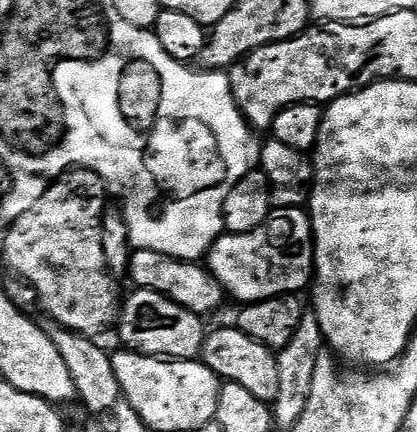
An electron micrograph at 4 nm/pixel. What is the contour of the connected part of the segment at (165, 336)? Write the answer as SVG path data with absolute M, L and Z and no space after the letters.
M138 289L127 301L125 298L116 330L118 329L123 343L126 344L123 346L129 352L171 361L192 361L201 354L202 344L208 336L208 329L202 326L202 321L203 318L199 314L172 303L164 295Z

